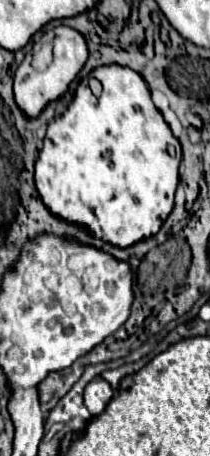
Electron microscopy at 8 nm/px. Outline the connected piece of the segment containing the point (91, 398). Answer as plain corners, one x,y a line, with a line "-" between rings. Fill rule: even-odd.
102,378
92,380
84,390
84,406
90,410
92,418
96,418
96,414
102,414
112,398
114,398
114,390

